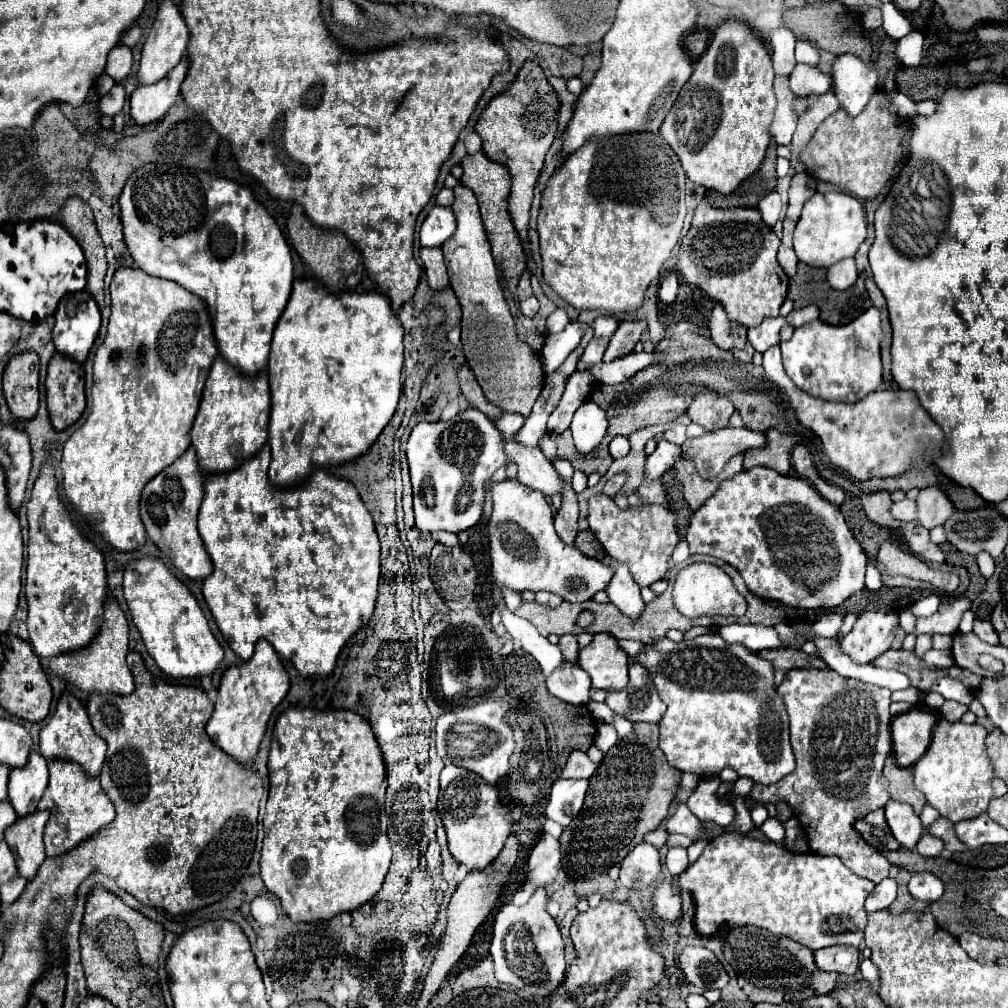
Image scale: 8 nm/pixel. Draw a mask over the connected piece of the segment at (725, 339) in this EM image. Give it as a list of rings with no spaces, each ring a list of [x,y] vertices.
[[[715,302],[709,316],[709,332],[715,344],[723,350],[743,348],[747,342],[747,328],[737,322],[731,322],[723,310],[723,304],[719,302]]]

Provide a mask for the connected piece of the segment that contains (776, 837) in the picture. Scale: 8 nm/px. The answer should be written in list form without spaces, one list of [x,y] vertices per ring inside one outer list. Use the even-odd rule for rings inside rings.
[[[767,818],[765,824],[759,828],[767,838],[771,838],[773,842],[777,844],[783,844],[783,838],[785,838],[785,828],[783,824],[779,824],[777,818]]]

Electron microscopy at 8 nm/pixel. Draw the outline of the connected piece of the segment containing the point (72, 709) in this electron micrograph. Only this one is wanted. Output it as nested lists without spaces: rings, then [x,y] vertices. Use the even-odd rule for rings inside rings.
[[[63,694],[55,714],[43,724],[41,732],[39,732],[39,754],[47,760],[65,760],[65,762],[75,762],[79,764],[79,768],[83,770],[83,774],[87,778],[97,778],[101,768],[103,768],[103,760],[107,756],[107,744],[103,738],[99,738],[89,722],[89,716],[83,708],[83,704],[71,696],[71,694]]]

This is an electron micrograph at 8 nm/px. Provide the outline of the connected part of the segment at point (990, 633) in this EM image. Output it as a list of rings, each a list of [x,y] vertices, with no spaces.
[[[975,620],[973,624],[973,632],[983,640],[983,642],[989,642],[989,644],[999,644],[999,638],[997,638],[997,632],[993,630],[991,622],[987,620]]]

